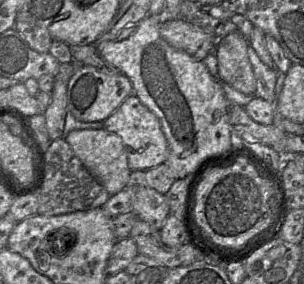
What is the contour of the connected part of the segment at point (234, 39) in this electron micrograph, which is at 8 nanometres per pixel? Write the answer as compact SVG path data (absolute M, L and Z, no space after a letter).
M231 32L218 39L215 48L219 80L244 94L253 94L256 90L256 80L247 53L249 45L242 34Z

